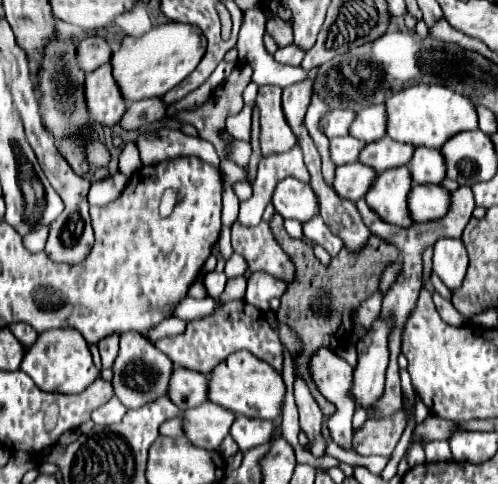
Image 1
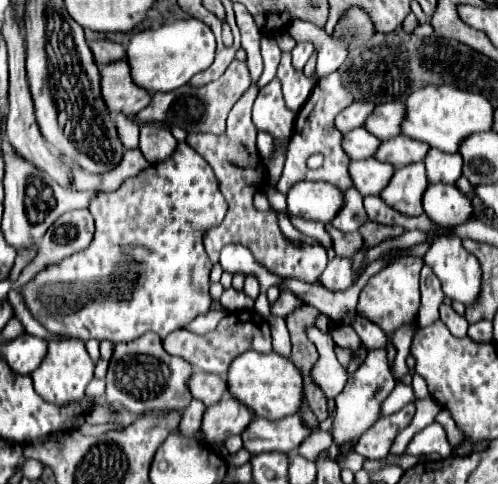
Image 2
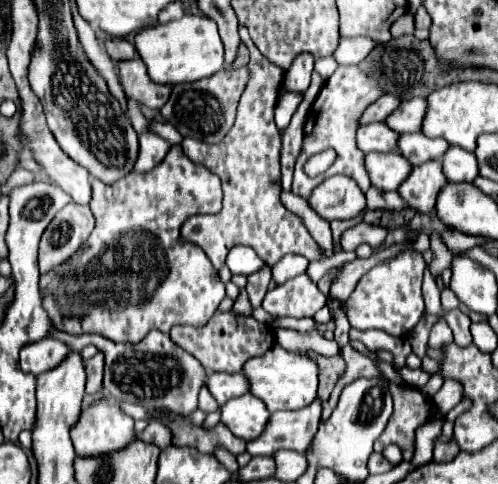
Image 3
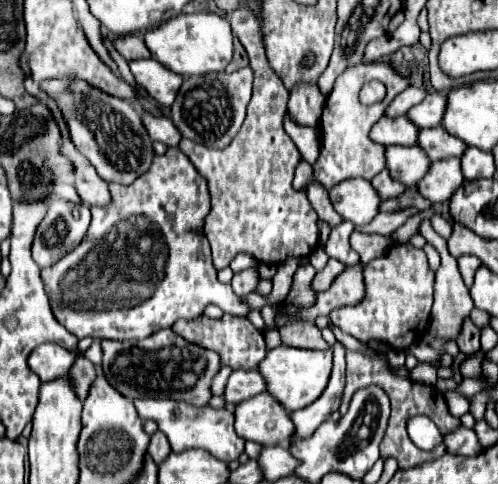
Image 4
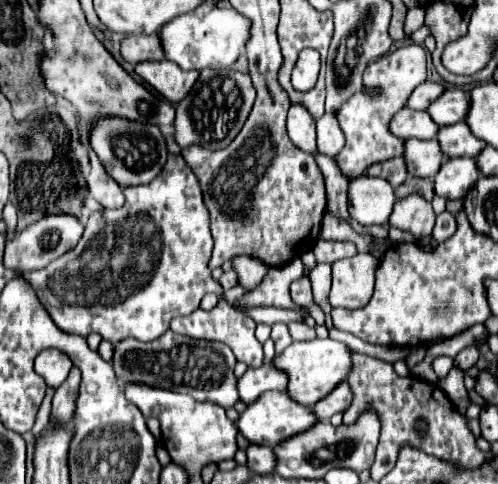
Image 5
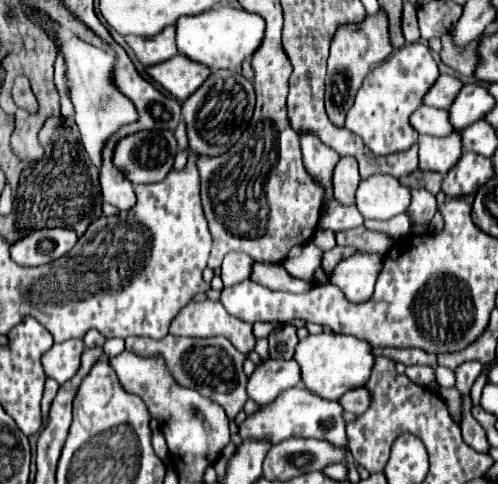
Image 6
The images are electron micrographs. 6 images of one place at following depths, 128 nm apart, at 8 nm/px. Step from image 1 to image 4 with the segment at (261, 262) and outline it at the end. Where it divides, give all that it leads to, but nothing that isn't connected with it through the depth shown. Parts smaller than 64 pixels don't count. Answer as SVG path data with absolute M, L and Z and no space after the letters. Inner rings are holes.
M240 4L228 16L236 38L248 52L254 70L254 94L248 104L246 120L236 138L224 150L200 146L182 138L180 148L208 180L212 210L204 224L204 234L212 248L214 266L226 268L230 260L246 252L262 264L280 264L290 256L308 256L318 246L318 214L310 206L306 192L294 192L294 170L302 160L292 138L284 132L284 112L288 90L272 72L264 44L260 40L260 4Z

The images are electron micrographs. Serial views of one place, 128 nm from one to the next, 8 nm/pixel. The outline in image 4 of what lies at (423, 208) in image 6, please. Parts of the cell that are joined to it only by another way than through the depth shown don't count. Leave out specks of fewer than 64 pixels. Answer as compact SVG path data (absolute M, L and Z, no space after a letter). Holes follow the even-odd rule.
M406 208L406 212L380 212L368 226L362 226L358 230L362 232L378 232L384 236L390 236L392 232L396 232L408 218L412 218L414 214L418 214L420 210L416 208ZM424 218L418 226L420 234L430 242L434 244L434 248L440 252L442 256L442 264L440 268L436 270L436 286L434 286L434 308L432 308L432 320L430 320L430 326L428 326L428 332L426 332L426 342L432 344L436 338L448 342L448 340L456 340L456 336L460 336L460 324L464 324L464 320L470 316L474 304L472 304L472 296L470 296L470 290L466 288L462 276L460 276L460 270L458 270L458 262L456 258L450 256L448 248L446 248L446 240L434 232L432 224L428 218Z

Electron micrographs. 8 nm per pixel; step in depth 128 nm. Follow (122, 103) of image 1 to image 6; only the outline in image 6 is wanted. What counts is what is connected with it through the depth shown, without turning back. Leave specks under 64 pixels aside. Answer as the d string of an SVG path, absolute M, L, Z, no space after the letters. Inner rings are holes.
M180 54L148 68L148 74L180 102L196 92L196 88L200 88L200 84L204 84L204 80L210 76L210 72L210 68L204 68L202 64L196 64L194 60L188 60Z

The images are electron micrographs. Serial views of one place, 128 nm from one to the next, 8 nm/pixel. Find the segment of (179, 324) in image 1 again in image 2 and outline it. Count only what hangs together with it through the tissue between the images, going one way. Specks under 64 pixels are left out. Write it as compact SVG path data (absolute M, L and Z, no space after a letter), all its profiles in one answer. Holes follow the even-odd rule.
M220 308L220 310L212 310L212 312L208 312L206 316L198 316L196 320L192 320L186 328L192 330L192 332L196 332L196 334L212 332L212 330L218 326L218 322L220 322L226 314L230 314L230 310L224 310L224 308Z

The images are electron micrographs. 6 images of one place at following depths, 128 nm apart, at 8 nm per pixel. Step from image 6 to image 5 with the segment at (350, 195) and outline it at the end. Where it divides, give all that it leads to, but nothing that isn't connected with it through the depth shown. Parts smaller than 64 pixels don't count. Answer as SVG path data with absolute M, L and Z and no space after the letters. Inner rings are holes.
M325 113L316 121L317 148L331 158L334 158L345 144L344 134L334 113Z

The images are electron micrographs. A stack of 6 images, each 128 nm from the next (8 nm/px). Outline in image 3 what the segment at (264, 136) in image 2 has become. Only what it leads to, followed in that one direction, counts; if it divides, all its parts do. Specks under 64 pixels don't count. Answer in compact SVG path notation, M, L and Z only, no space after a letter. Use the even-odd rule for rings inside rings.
M314 70L312 72L312 84L310 84L308 92L304 94L302 104L299 105L298 110L293 114L290 128L282 130L282 188L286 192L292 190L292 172L294 172L296 156L300 154L304 124L307 114L311 110L312 102L318 96L320 88L322 88L322 80L320 80L320 75Z

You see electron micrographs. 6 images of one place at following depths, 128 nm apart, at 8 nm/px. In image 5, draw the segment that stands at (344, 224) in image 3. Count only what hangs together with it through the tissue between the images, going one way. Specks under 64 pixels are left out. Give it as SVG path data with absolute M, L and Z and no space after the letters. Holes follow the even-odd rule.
M318 240L314 246L314 254L316 254L316 262L336 262L342 258L350 258L356 254L356 246L352 242L326 242L326 240Z

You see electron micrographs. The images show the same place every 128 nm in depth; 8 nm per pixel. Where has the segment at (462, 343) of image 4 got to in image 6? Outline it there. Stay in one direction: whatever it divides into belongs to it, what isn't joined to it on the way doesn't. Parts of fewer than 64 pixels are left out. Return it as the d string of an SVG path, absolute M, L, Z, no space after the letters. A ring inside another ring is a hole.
M464 362L456 370L456 388L458 388L458 392L468 396L470 388L472 388L474 380L480 376L480 372L482 372L482 364L480 362Z

